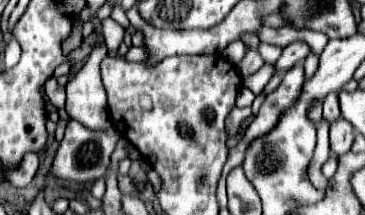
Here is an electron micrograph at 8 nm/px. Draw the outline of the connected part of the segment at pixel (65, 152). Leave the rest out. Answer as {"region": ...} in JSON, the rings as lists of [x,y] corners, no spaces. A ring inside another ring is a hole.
{"region":[[[68,121],[64,139],[60,141],[58,153],[54,157],[52,175],[60,177],[64,181],[72,181],[72,183],[86,183],[86,181],[94,181],[98,177],[104,177],[104,173],[108,169],[110,155],[112,155],[118,139],[120,139],[120,135],[116,133],[116,129],[90,131],[90,129],[82,127],[78,121]]]}

